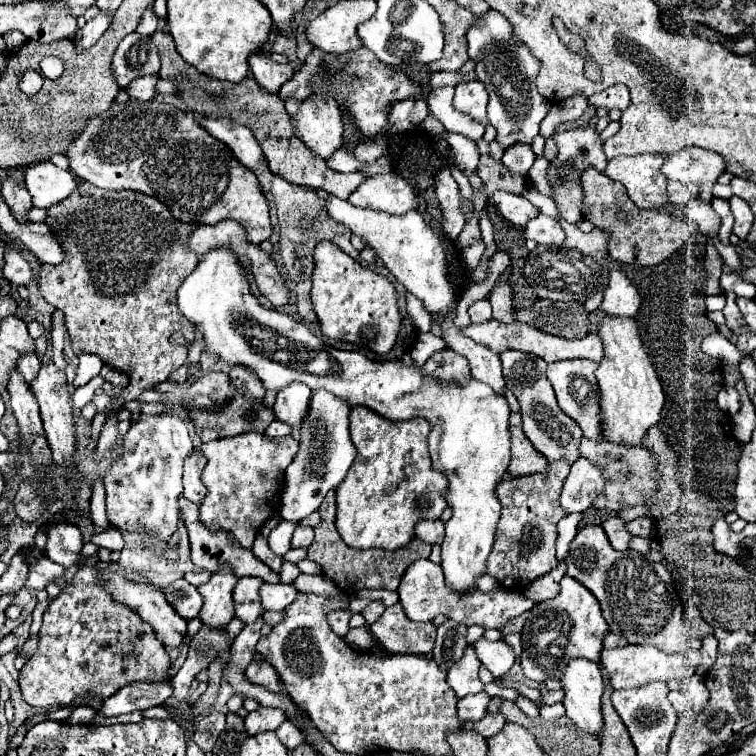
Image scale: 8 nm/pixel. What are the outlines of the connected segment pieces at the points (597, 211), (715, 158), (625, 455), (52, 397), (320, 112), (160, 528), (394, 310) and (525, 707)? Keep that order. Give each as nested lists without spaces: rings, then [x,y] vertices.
[[[586,169],[582,173],[582,189],[584,189],[584,203],[582,203],[582,215],[592,221],[598,229],[604,229],[610,233],[608,239],[608,253],[612,259],[620,263],[630,263],[630,265],[642,265],[642,267],[652,267],[668,257],[672,257],[684,243],[688,243],[696,233],[696,225],[682,221],[678,217],[672,217],[662,211],[654,209],[638,209],[622,183],[612,181],[608,175],[596,171],[596,169]]]
[[[686,147],[680,153],[666,155],[662,175],[686,185],[700,185],[702,191],[710,193],[718,175],[724,173],[724,167],[726,163],[718,153],[700,147]]]
[[[586,439],[578,445],[578,451],[582,457],[586,457],[594,467],[598,467],[602,471],[604,477],[604,489],[602,493],[594,499],[592,507],[594,509],[610,509],[610,511],[618,511],[618,509],[628,509],[634,505],[640,505],[644,499],[650,497],[650,493],[654,493],[656,489],[656,471],[654,471],[654,457],[650,455],[650,451],[642,449],[642,447],[634,447],[634,449],[626,449],[624,445],[614,445],[614,443],[596,443],[592,439]]]
[[[54,363],[42,365],[38,371],[38,377],[34,377],[34,381],[30,383],[38,403],[40,403],[40,417],[44,423],[44,431],[46,431],[46,439],[52,451],[52,457],[58,465],[68,465],[72,453],[74,453],[74,443],[76,443],[76,435],[74,435],[74,419],[72,419],[72,403],[68,397],[68,389],[66,389],[66,375],[60,373]]]
[[[288,97],[286,109],[296,125],[298,137],[302,137],[302,141],[322,159],[328,159],[344,145],[342,113],[334,97],[304,99],[302,103]]]
[[[140,413],[138,421],[124,435],[124,455],[120,455],[108,475],[104,477],[106,487],[106,513],[110,525],[118,529],[144,529],[152,533],[158,541],[168,541],[176,531],[180,519],[178,495],[182,493],[182,463],[184,457],[192,451],[192,439],[188,433],[188,421],[178,415],[144,415]]]
[[[322,241],[314,249],[310,299],[324,337],[356,343],[380,355],[394,347],[402,319],[398,313],[396,291],[392,283],[380,273],[354,261],[330,241]]]
[[[518,695],[516,703],[518,703],[518,707],[520,707],[528,717],[538,717],[538,705],[536,705],[536,703],[532,703],[528,697]]]

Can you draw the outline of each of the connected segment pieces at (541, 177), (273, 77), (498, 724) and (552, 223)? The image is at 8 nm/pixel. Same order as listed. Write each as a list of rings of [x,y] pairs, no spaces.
[[[540,155],[540,157],[534,161],[534,165],[532,165],[528,177],[530,177],[532,185],[534,185],[540,193],[544,193],[544,195],[550,197],[550,187],[546,185],[546,167],[548,167],[548,161],[546,161],[544,155]]]
[[[256,51],[254,55],[250,55],[248,63],[254,79],[270,93],[278,93],[278,89],[294,75],[294,65],[274,63],[272,57],[264,51]]]
[[[486,713],[480,721],[464,721],[466,729],[480,733],[484,739],[490,739],[494,733],[502,731],[502,725],[506,725],[506,717],[502,717],[502,713]]]
[[[540,213],[538,217],[534,217],[526,223],[524,235],[526,235],[526,239],[534,239],[540,245],[562,245],[562,241],[564,241],[564,231],[562,231],[560,223],[544,213]]]

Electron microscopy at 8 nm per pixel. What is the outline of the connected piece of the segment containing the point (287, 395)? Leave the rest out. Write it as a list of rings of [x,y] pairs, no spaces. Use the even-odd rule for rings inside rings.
[[[294,381],[286,385],[286,389],[280,389],[274,403],[274,413],[278,421],[284,421],[292,427],[298,427],[308,411],[310,401],[310,387],[302,385],[300,381]]]

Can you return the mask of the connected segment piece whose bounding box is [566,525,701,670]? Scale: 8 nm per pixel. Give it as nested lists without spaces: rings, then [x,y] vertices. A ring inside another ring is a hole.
[[[586,525],[578,531],[566,553],[568,575],[588,587],[598,599],[610,631],[626,637],[630,645],[654,645],[668,655],[684,655],[693,670],[701,654],[688,645],[688,631],[682,621],[682,601],[674,591],[672,575],[662,563],[648,561],[638,551],[616,551],[600,525]]]

